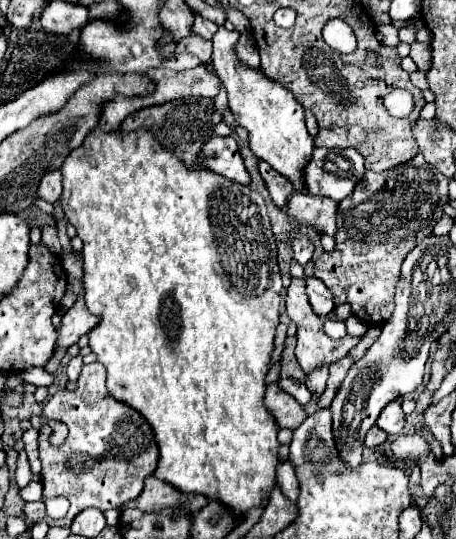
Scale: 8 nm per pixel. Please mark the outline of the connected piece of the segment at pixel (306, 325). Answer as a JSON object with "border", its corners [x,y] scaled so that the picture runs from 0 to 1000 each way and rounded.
{"border":[[[643,518],[634,540],[629,540],[629,555],[625,555],[625,570],[629,570],[629,584],[638,588],[638,596],[651,603],[651,644],[647,644],[647,662],[660,677],[660,685],[678,696],[700,681],[717,681],[735,670],[743,670],[748,662],[757,662],[796,625],[774,625],[774,622],[757,622],[757,629],[726,629],[717,625],[717,618],[708,614],[708,596],[686,581],[682,566],[678,566],[678,551],[669,540],[669,521],[664,518]]]}

